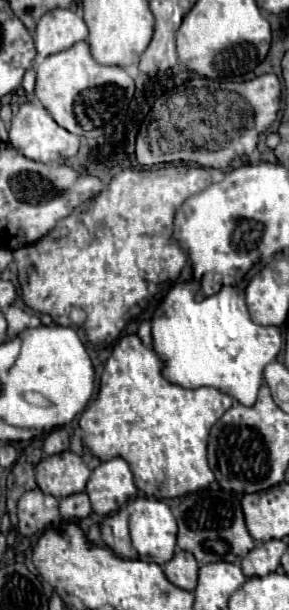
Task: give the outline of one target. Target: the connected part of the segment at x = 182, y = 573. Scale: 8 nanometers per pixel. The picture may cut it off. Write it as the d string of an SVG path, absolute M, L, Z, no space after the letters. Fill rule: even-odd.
M181 549L175 551L175 557L163 565L163 573L165 577L185 589L185 591L193 591L197 585L197 573L199 573L199 565L195 561L195 557L191 553L185 553Z

